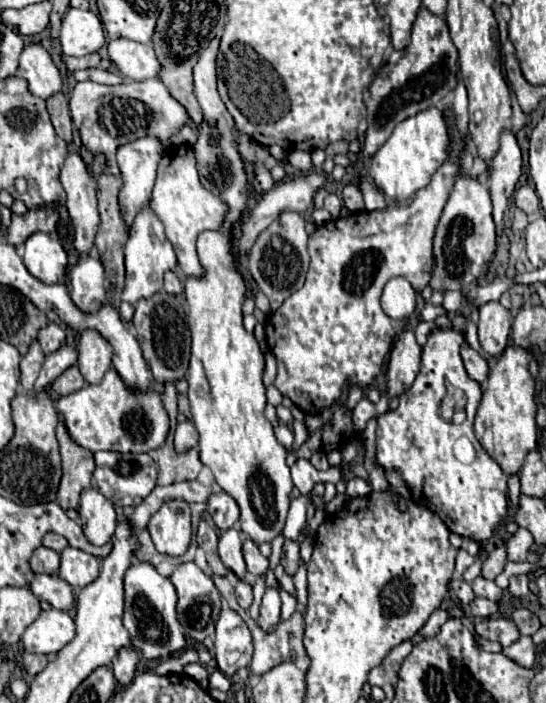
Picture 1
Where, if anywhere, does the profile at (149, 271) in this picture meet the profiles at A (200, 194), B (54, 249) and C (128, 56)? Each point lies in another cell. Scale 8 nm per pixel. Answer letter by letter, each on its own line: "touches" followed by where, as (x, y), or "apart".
A: touches (165, 234)
B: apart
C: apart

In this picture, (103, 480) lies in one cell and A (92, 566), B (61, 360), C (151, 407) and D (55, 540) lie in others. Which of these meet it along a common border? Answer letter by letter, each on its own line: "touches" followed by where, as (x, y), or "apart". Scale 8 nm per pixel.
A: apart
B: apart
C: touches (122, 452)
D: apart

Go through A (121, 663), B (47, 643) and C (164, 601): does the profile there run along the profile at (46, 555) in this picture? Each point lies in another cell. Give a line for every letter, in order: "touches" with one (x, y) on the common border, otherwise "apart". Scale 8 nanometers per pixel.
A: apart
B: apart
C: apart

